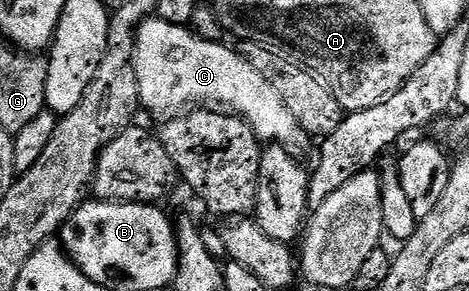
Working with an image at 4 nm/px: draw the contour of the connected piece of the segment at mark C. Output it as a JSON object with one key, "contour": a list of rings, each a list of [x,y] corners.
{"contour":[[[150,18],[137,27],[133,65],[144,111],[169,118],[194,106],[220,106],[247,121],[262,142],[293,146],[297,139],[302,139],[295,114],[283,106],[283,98],[275,94],[275,86],[225,42],[204,40],[186,25]]]}

